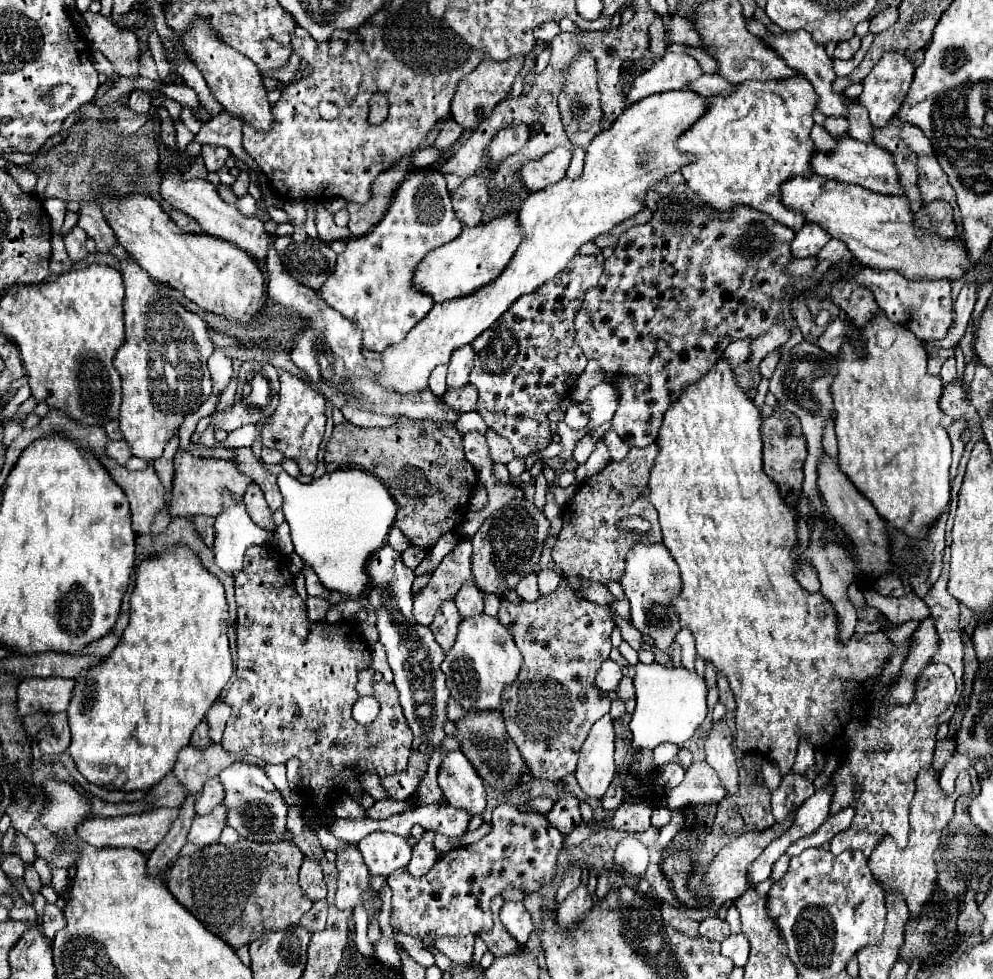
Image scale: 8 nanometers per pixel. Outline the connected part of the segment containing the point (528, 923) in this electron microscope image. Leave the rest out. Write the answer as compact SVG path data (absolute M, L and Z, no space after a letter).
M504 902L500 920L506 926L506 930L520 942L526 944L530 934L534 932L534 922L530 912L524 908L522 902Z

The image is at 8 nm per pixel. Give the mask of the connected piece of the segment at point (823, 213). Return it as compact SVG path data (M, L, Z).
M812 174L810 178L790 178L786 186L782 186L782 200L788 208L802 212L806 222L814 222L822 226L832 238L842 240L856 260L860 260L864 266L874 270L896 270L904 274L906 278L926 278L926 280L958 280L968 270L976 266L976 262L970 262L970 256L966 254L966 246L962 242L962 236L954 238L934 238L934 234L920 234L918 228L914 228L914 214L910 210L910 202L906 196L882 196L876 192L870 192L860 186L842 186L840 182L834 182L832 178L822 178L818 174Z

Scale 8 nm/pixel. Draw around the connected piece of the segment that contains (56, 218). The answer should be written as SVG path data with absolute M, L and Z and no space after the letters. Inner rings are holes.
M48 198L44 202L44 206L46 206L46 212L50 216L52 230L54 232L60 232L62 222L64 222L64 216L66 216L66 202L64 200L56 200L56 198Z

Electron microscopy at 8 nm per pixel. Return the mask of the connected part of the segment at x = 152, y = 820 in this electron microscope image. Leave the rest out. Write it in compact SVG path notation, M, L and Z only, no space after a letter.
M156 808L150 812L118 818L88 818L78 824L78 838L94 848L136 848L138 852L152 852L168 834L168 828L178 818L178 808Z

